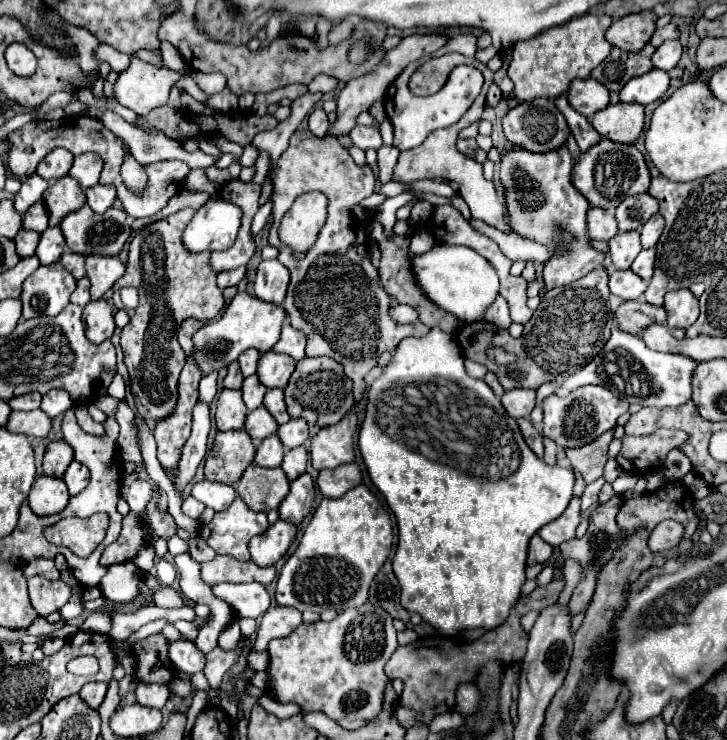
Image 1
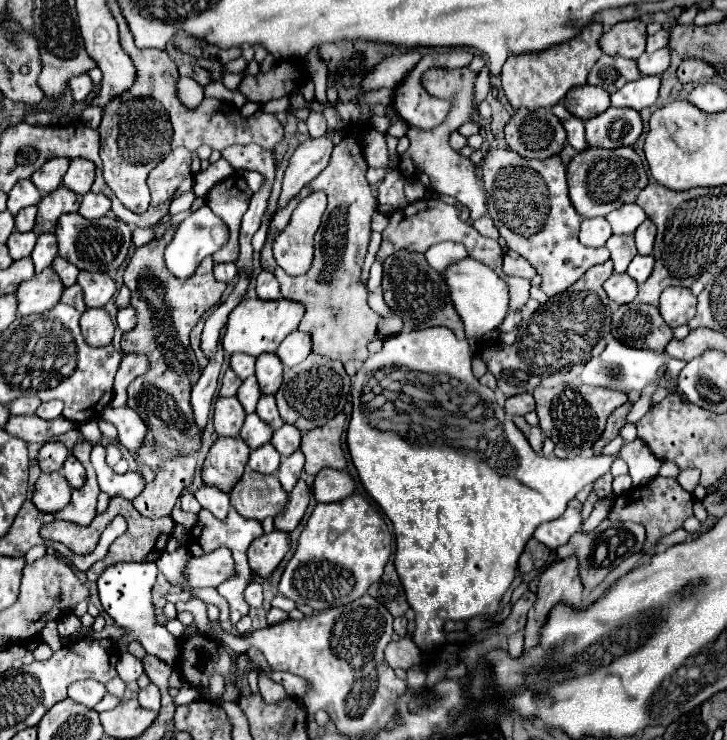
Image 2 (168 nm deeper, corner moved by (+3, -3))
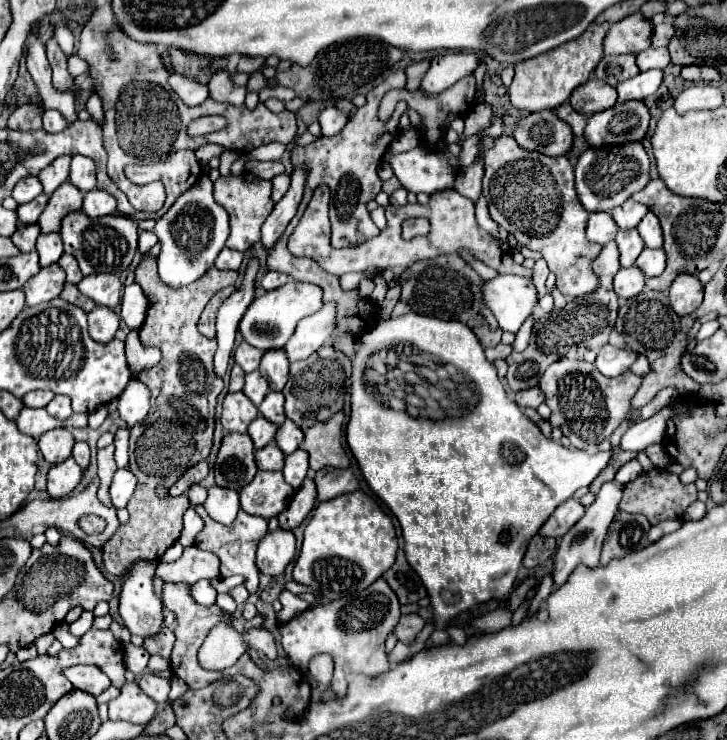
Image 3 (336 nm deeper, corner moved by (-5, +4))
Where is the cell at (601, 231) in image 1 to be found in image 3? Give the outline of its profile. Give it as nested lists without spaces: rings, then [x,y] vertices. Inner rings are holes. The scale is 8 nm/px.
[[[595,212],[595,214],[589,214],[589,222],[587,222],[587,238],[591,242],[597,242],[597,244],[607,244],[615,238],[617,234],[617,224],[615,220],[611,218],[609,212]]]

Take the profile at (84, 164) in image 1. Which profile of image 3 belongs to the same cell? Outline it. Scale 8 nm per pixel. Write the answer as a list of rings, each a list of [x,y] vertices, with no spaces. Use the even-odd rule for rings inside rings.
[[[81,154],[73,156],[69,182],[75,184],[81,192],[89,192],[91,188],[95,188],[97,180],[95,180],[95,164],[93,164],[93,160],[89,160],[87,156],[81,156]]]

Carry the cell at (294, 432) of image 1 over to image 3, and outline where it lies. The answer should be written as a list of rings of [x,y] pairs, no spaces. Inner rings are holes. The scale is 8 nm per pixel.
[[[285,420],[279,430],[277,430],[277,436],[275,436],[275,442],[277,446],[285,452],[285,454],[291,454],[293,450],[299,448],[299,444],[303,442],[303,430],[293,424],[291,420]]]

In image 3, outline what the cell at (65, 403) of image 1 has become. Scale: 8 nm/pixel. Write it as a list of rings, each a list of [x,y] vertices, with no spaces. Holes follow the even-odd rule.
[[[55,396],[55,398],[45,406],[45,410],[47,410],[51,416],[59,418],[59,420],[71,416],[71,412],[73,412],[73,410],[71,410],[71,400],[69,400],[67,396]]]

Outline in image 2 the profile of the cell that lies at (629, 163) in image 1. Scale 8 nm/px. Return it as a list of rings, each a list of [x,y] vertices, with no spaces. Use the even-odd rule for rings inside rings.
[[[633,147],[621,149],[585,149],[567,165],[569,197],[581,217],[605,217],[613,209],[633,203],[639,191],[647,185],[647,175]]]

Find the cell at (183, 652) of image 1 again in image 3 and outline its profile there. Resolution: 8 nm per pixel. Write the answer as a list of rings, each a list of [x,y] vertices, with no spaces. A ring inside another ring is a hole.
[[[137,562],[123,576],[119,594],[119,614],[131,634],[149,638],[163,628],[163,602],[153,590],[157,562]]]

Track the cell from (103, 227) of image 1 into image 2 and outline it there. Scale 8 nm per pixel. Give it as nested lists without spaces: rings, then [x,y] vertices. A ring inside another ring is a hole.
[[[79,213],[61,215],[55,237],[59,243],[59,257],[67,259],[81,271],[101,271],[101,273],[117,271],[123,265],[123,261],[127,259],[127,251],[131,245],[131,231],[119,219],[101,217],[97,221],[89,221],[89,219],[81,217]]]

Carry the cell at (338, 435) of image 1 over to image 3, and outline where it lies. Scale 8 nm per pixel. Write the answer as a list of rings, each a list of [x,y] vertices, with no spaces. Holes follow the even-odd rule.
[[[337,412],[327,422],[315,424],[305,432],[301,448],[309,452],[309,464],[313,470],[321,470],[325,466],[349,468],[349,456],[341,442],[343,422],[345,414]]]

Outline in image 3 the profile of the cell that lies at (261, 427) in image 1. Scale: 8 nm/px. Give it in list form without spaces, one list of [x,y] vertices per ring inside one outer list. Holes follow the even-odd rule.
[[[257,416],[257,418],[251,422],[249,430],[247,430],[247,434],[253,438],[255,448],[263,448],[263,446],[267,446],[269,442],[273,442],[275,432],[277,432],[277,426],[275,426],[273,422],[261,418],[261,416]]]

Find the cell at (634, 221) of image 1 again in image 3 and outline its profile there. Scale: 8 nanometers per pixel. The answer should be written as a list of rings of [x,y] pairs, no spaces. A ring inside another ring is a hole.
[[[629,198],[625,204],[621,204],[621,206],[617,206],[617,208],[611,210],[613,220],[617,222],[617,226],[619,226],[621,230],[637,228],[637,224],[643,220],[643,216],[645,216],[647,212],[649,212],[647,206],[635,202],[635,200],[631,200],[631,198]]]

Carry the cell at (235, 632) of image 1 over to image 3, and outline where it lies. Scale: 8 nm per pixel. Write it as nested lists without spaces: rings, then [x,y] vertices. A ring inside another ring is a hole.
[[[197,506],[195,510],[205,520],[205,528],[197,534],[195,544],[201,550],[215,552],[221,558],[221,576],[241,574],[245,578],[245,588],[251,594],[255,594],[257,588],[259,588],[259,570],[257,570],[257,564],[255,564],[255,550],[257,550],[257,544],[267,534],[267,520],[261,518],[261,516],[253,516],[253,514],[247,514],[247,512],[239,510],[235,522],[231,526],[223,526],[223,524],[217,524],[215,520],[211,520],[203,506]]]

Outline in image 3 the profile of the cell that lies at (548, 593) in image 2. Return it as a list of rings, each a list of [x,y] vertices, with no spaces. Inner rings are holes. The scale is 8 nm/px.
[[[607,482],[601,486],[595,502],[587,508],[585,516],[561,538],[561,544],[557,546],[557,554],[553,558],[553,588],[559,588],[567,582],[569,574],[579,566],[585,564],[587,568],[597,568],[599,566],[599,554],[601,554],[601,544],[605,538],[605,532],[617,512],[617,504],[621,500],[623,486],[619,482]]]

